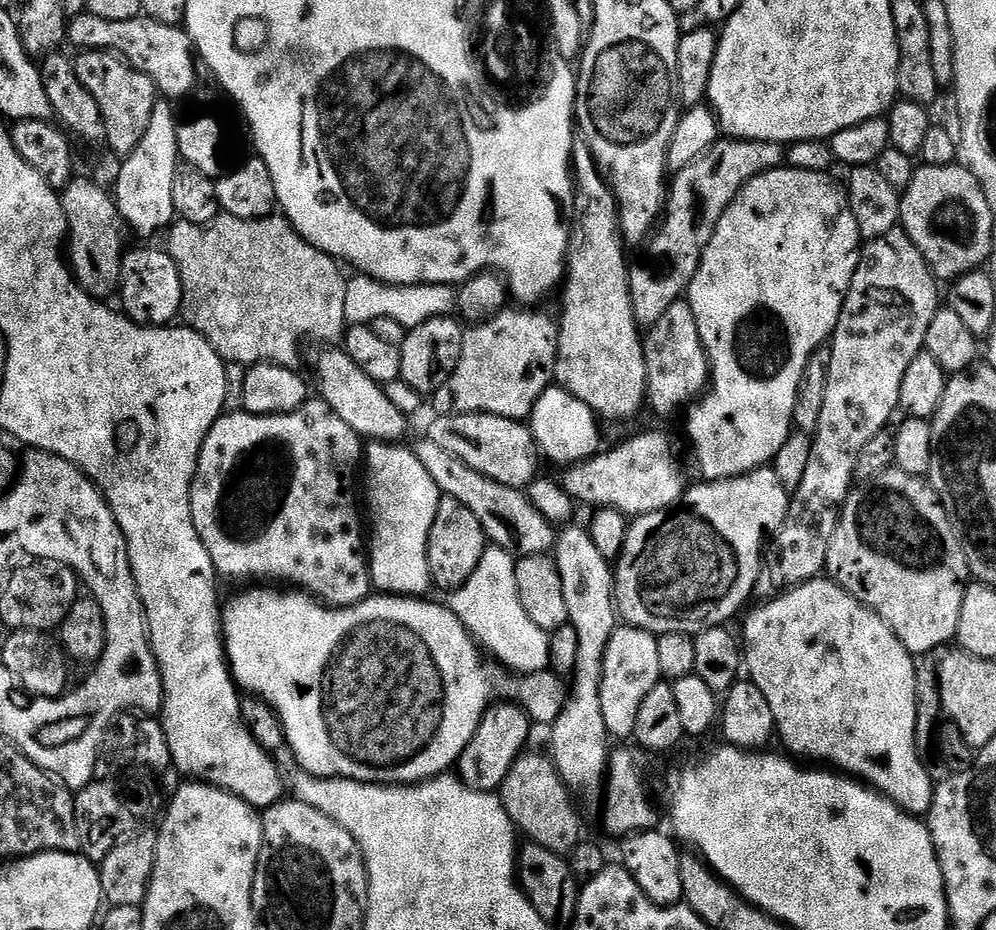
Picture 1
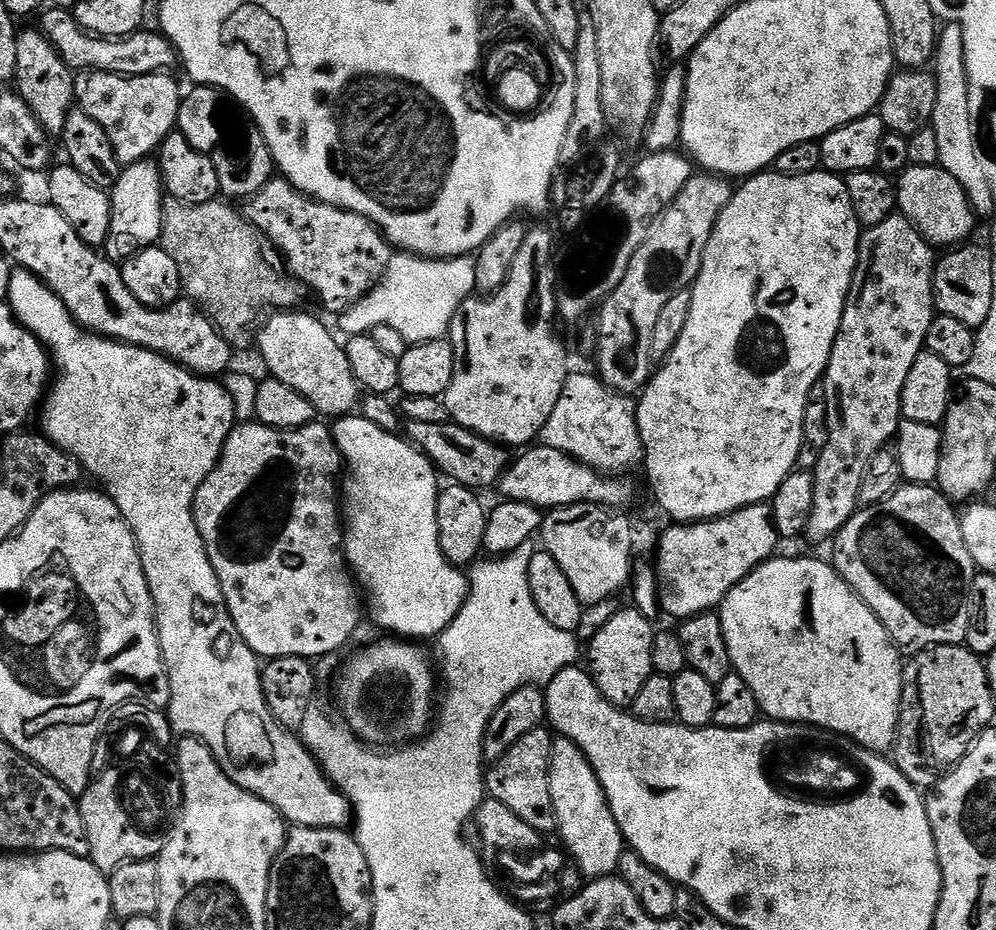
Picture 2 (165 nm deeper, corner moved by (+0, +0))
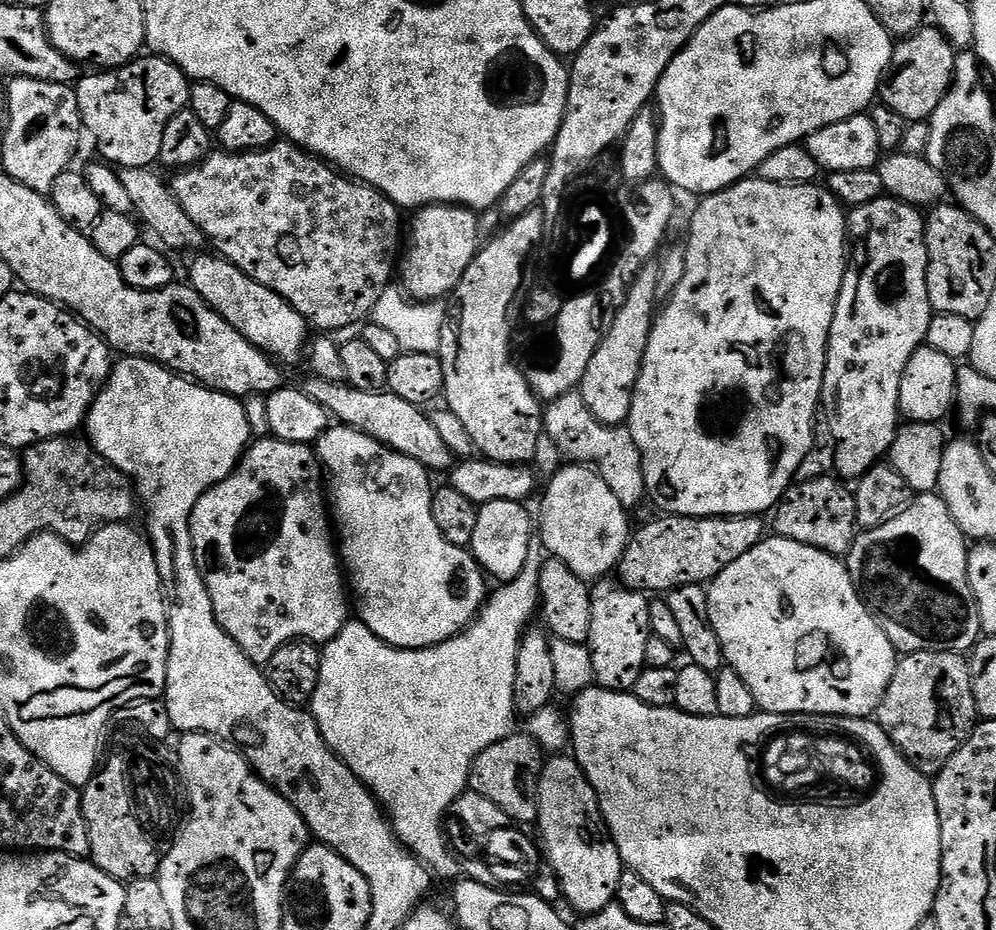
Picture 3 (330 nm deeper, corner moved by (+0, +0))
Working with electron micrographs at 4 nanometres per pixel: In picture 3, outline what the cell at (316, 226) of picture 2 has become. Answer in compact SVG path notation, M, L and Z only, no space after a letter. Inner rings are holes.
M283 138L277 139L276 143L270 145L265 152L213 151L212 155L191 173L191 176L198 191L208 192L208 196L204 196L200 200L201 210L208 212L208 220L212 223L209 228L206 228L206 236L209 241L213 240L216 243L215 251L223 259L238 266L238 270L242 270L247 276L254 278L254 282L274 290L274 294L278 294L286 302L290 302L290 306L294 306L294 310L298 310L298 314L302 314L313 329L320 328L316 330L336 334L339 328L348 328L351 324L356 323L359 325L371 317L378 298L382 298L384 291L393 283L392 272L394 276L398 268L398 253L402 248L402 226L400 230L402 212L394 201L383 196L376 188L341 174L327 160L321 160L319 156L314 156L299 148L292 141Z

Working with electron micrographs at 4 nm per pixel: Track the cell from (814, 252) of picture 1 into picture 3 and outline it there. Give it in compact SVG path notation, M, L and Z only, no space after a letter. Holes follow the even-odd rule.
M749 178L739 180L736 184L731 184L729 188L724 188L720 192L714 192L711 196L703 197L699 201L700 205L696 208L696 213L692 216L692 225L688 228L688 244L686 243L686 274L682 278L682 282L678 282L678 286L672 292L672 297L663 305L662 311L655 317L652 333L650 334L650 342L646 346L646 354L642 362L642 370L638 374L638 382L634 390L634 398L632 399L632 409L626 421L626 427L632 432L634 442L641 452L641 462L644 467L645 486L647 488L647 499L653 500L661 509L661 513L670 516L759 516L767 513L769 510L775 509L783 498L784 492L796 480L796 471L798 466L802 466L802 458L806 458L806 454L810 454L810 446L816 437L816 425L818 417L816 411L821 411L822 397L820 391L824 385L824 371L826 370L826 358L828 357L828 335L830 334L830 326L836 317L836 303L840 297L840 291L844 285L844 274L848 271L848 261L850 259L849 244L850 237L848 235L848 217L846 209L839 200L834 198L834 194L829 192L827 187L815 184L775 184L774 182L766 182L759 178Z

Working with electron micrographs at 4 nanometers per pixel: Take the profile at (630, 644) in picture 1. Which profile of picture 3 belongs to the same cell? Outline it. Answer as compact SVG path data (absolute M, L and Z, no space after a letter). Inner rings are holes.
M616 578L597 580L590 591L592 601L587 647L593 663L594 681L611 692L632 692L646 667L646 642L653 635L649 597L630 590Z

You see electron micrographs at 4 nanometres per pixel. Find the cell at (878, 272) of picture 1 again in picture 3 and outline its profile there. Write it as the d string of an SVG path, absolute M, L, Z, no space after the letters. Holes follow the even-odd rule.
M885 194L881 200L866 202L866 206L851 209L847 217L850 259L836 303L836 317L828 335L828 357L820 395L826 412L828 408L826 423L834 438L835 475L841 481L855 482L891 453L896 433L902 427L902 374L913 354L927 341L934 313L928 293L925 213L913 204L893 200Z

